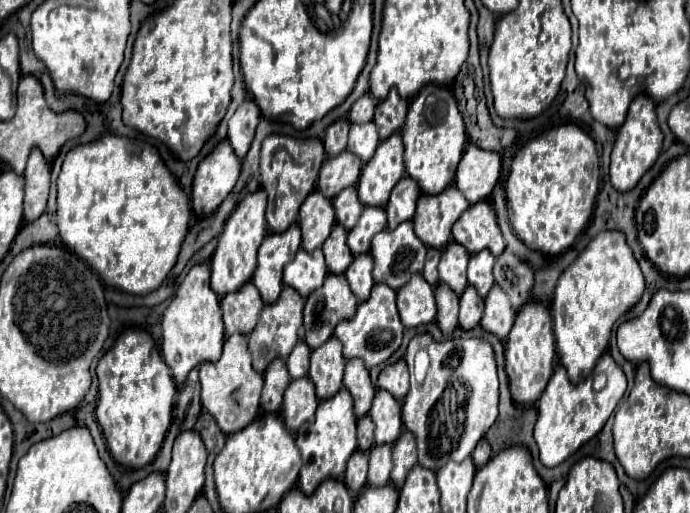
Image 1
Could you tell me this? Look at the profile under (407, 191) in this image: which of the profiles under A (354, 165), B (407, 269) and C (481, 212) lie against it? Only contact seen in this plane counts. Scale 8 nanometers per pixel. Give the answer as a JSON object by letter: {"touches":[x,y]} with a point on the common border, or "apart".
{"A":"apart","B":{"touches":[399,223]},"C":"apart"}

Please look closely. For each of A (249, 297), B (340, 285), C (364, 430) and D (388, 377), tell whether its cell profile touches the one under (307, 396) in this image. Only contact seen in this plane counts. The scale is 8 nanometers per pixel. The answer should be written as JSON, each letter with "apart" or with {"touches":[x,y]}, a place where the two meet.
{"A":"apart","B":"apart","C":"apart","D":"apart"}

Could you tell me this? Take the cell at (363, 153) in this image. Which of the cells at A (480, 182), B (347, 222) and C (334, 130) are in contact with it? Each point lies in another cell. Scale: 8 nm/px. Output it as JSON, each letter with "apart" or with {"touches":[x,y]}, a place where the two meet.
{"A":"apart","B":"apart","C":{"touches":[347,135]}}

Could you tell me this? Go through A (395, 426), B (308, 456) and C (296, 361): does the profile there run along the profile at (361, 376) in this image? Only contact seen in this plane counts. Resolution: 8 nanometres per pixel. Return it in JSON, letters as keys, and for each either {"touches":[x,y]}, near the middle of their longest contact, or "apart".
{"A":{"touches":[372,401]},"B":{"touches":[352,401]},"C":"apart"}

